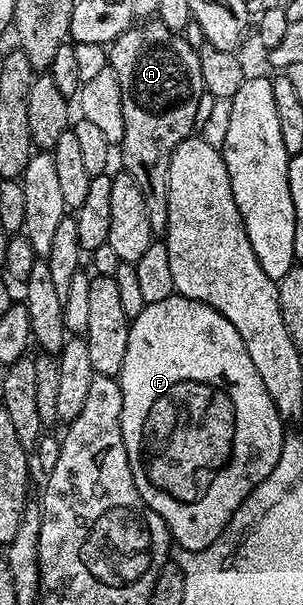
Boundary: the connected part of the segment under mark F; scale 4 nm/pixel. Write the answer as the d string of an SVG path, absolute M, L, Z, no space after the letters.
M174 294L171 298L163 298L163 302L146 304L138 316L132 317L129 325L127 358L123 358L123 370L119 379L123 394L121 433L123 434L123 446L127 446L127 462L135 478L135 490L139 490L143 502L147 502L147 506L151 506L151 510L155 510L155 514L163 518L172 543L178 549L198 552L211 546L223 534L223 530L229 524L229 519L249 497L251 490L255 490L255 486L259 486L259 482L263 482L267 474L275 470L275 462L279 462L281 447L285 445L287 435L286 425L263 386L263 378L259 378L259 370L255 370L247 354L247 346L243 346L243 338L239 338L239 330L235 330L235 326L231 326L231 322L227 322L227 318L219 314L219 310L186 296Z

